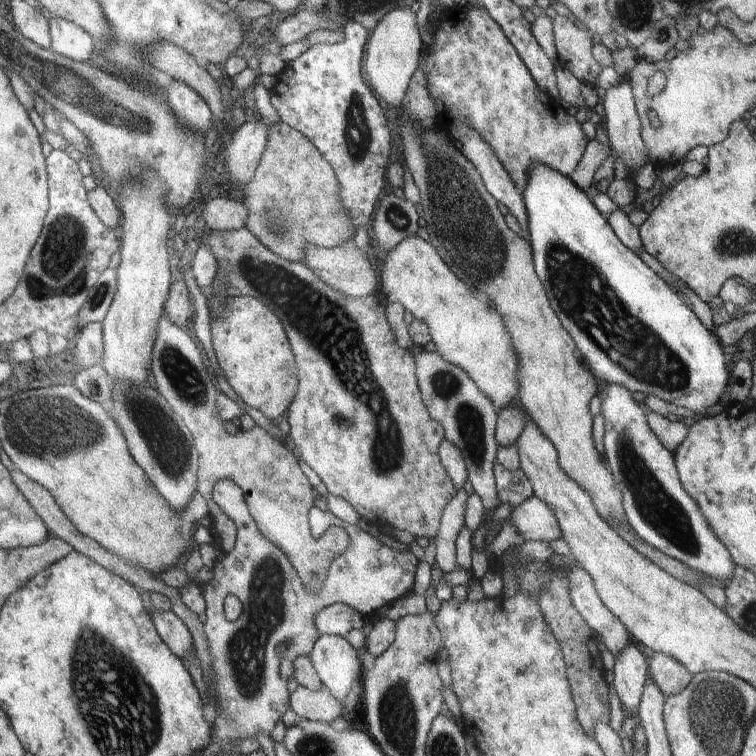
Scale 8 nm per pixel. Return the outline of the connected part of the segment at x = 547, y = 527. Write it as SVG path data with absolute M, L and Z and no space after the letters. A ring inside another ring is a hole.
M534 495L515 508L512 513L512 522L528 541L550 543L563 536L553 509L538 495Z

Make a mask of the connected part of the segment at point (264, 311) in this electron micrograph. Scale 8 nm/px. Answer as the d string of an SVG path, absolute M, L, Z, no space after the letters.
M230 297L225 308L212 317L212 334L214 348L221 368L235 392L248 404L261 410L265 416L277 423L293 406L301 387L301 372L295 350L292 350L289 333L279 314L274 312L258 297Z

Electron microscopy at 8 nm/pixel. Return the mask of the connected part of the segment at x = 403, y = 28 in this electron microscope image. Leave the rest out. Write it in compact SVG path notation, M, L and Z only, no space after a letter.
M398 7L385 14L385 18L374 30L374 36L371 36L366 62L370 84L385 106L391 104L396 108L404 107L414 75L421 67L425 48L424 40L420 36L418 14L411 7Z

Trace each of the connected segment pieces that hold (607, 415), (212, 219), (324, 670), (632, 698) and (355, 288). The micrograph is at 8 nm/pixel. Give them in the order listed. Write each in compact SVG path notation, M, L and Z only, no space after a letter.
M599 382L599 392L604 388L608 390L601 403L605 420L603 455L620 491L627 522L650 546L677 558L691 569L728 584L736 564L714 536L696 502L682 488L673 454L658 440L644 409L627 388Z
M216 198L202 206L208 231L239 231L245 229L251 212L245 202L234 198Z
M322 635L311 654L315 667L327 687L346 704L354 684L364 680L359 650L340 635Z
M633 641L615 654L615 664L609 679L627 714L637 712L648 676L648 662Z
M354 242L332 248L319 247L309 244L308 260L306 264L317 272L332 288L343 292L348 297L367 297L374 295L378 288L378 274L370 262L368 255Z

